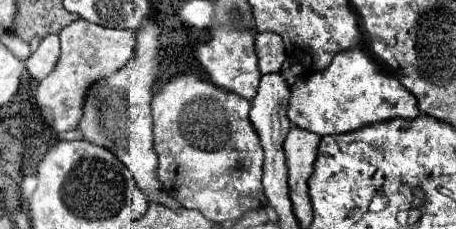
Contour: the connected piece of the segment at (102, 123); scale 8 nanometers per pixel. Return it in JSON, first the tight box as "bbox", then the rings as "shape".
{"bbox":[77,29,161,201],"shape":[[[141,29],[137,35],[137,47],[131,57],[131,61],[111,77],[99,79],[95,85],[89,87],[89,93],[85,95],[83,103],[83,117],[77,125],[77,131],[81,131],[83,139],[101,145],[115,153],[133,177],[137,179],[137,185],[143,193],[149,195],[149,201],[153,201],[153,195],[161,191],[161,183],[157,181],[157,153],[153,149],[153,123],[151,123],[151,97],[153,97],[153,83],[157,79],[157,51],[159,43],[157,37],[149,37],[147,29]]]}

